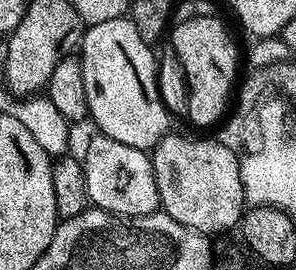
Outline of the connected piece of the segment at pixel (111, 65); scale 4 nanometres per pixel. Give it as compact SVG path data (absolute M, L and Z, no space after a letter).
M118 16L109 22L97 22L90 25L84 31L81 41L81 59L83 61L83 73L85 74L85 98L89 102L89 116L95 124L100 133L109 138L113 138L117 142L125 142L125 146L133 146L134 148L142 148L144 150L154 149L156 144L163 141L163 137L168 135L169 128L167 128L167 120L169 121L169 113L167 108L163 105L162 99L158 92L158 82L156 80L157 71L157 56L153 51L151 53L152 45L148 41L141 38L141 34L137 34L137 26L133 26L133 22L127 16Z

